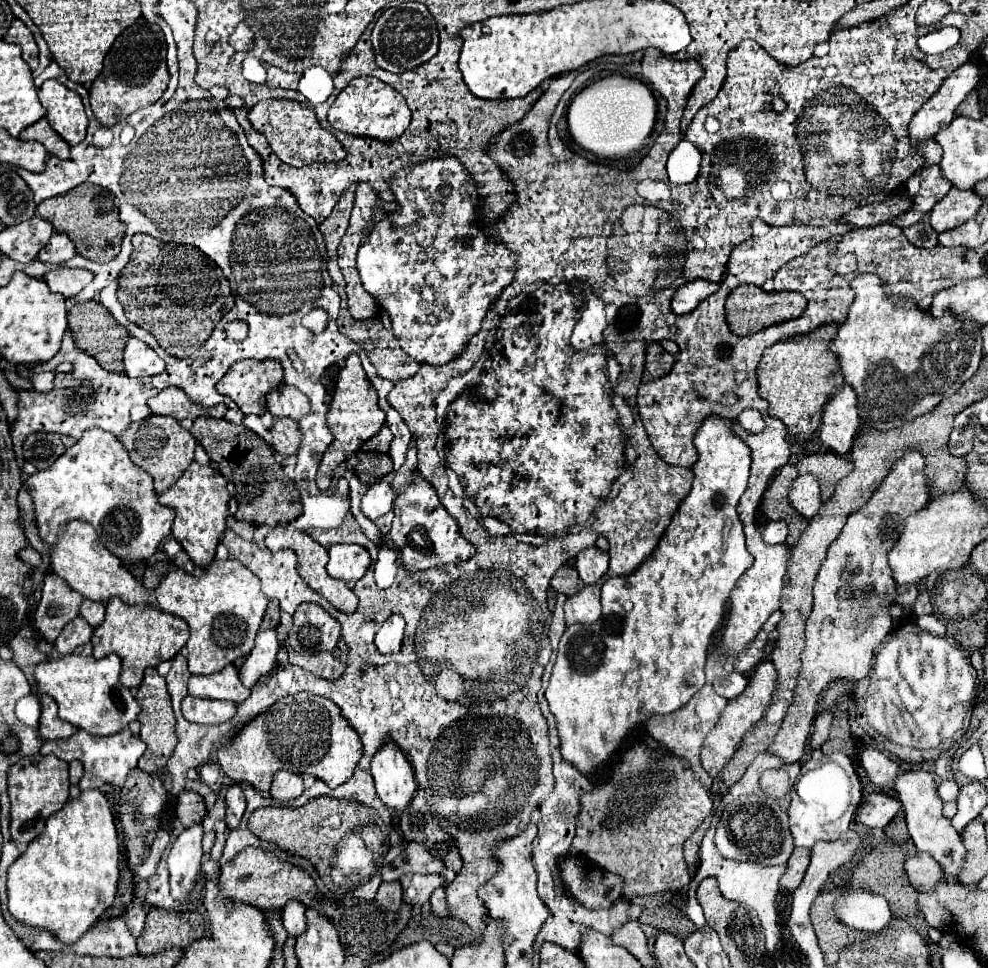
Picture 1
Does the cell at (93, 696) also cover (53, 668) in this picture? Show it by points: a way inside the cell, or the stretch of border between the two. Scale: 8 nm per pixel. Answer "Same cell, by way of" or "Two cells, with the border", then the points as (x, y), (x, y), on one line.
Same cell, by way of (96, 698), (92, 706), (83, 697), (53, 676)

